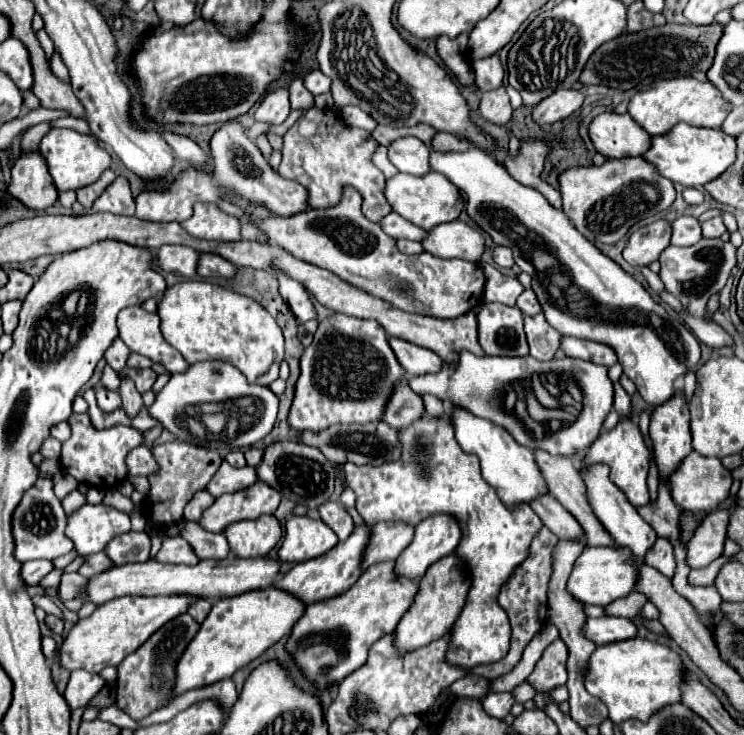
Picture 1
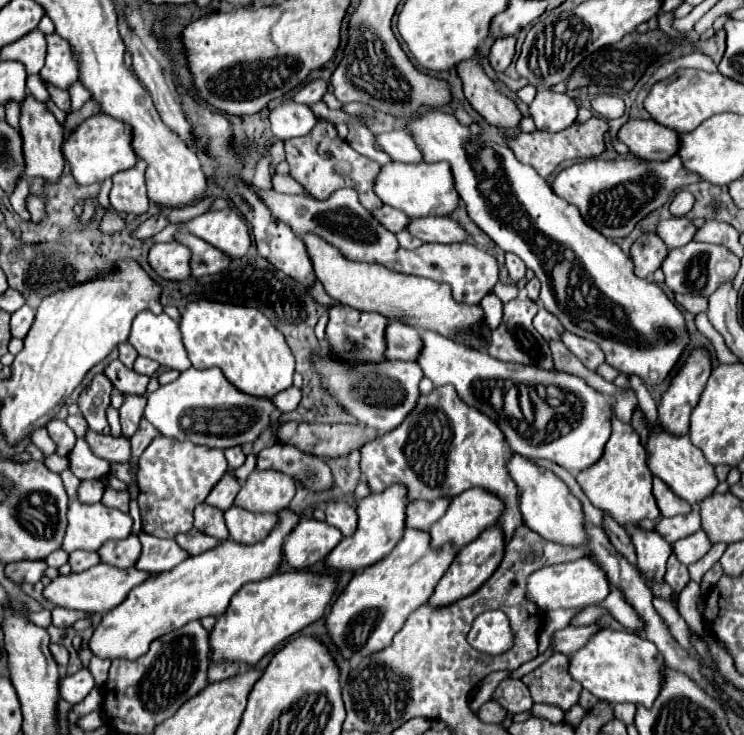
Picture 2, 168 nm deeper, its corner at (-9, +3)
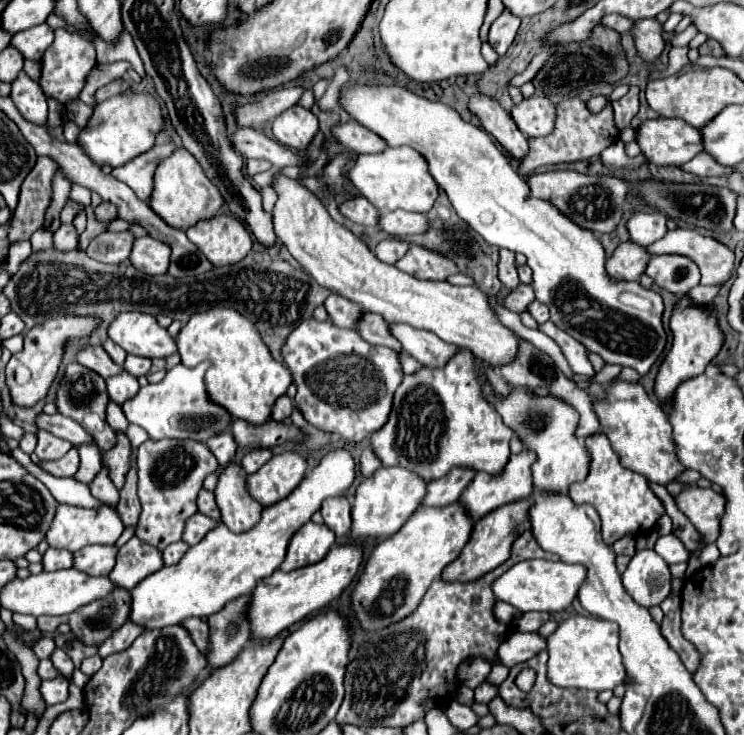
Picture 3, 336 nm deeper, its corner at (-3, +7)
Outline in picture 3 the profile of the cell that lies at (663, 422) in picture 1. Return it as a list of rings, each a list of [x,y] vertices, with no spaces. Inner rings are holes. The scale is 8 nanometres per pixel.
[[[688,295],[678,299],[678,303],[674,305],[674,311],[670,317],[670,331],[674,335],[672,347],[670,347],[668,355],[664,357],[658,377],[656,377],[656,395],[664,409],[672,397],[672,391],[678,387],[678,383],[682,383],[690,377],[702,375],[706,365],[718,355],[718,351],[724,343],[724,333],[718,327],[714,305],[696,305],[696,303],[692,303],[692,299]]]

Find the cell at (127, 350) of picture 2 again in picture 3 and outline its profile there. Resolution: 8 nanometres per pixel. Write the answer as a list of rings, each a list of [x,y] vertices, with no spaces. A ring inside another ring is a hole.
[[[106,339],[106,341],[102,343],[102,347],[104,347],[106,353],[112,357],[114,363],[118,363],[118,365],[124,363],[124,359],[126,359],[126,351],[122,351],[122,349],[112,341],[112,339]]]

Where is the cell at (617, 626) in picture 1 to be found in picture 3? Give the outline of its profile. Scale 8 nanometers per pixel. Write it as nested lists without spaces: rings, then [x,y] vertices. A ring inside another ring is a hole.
[[[514,631],[498,647],[498,661],[504,667],[514,667],[518,663],[528,661],[530,657],[534,657],[542,649],[546,649],[546,639],[540,637],[538,633]]]

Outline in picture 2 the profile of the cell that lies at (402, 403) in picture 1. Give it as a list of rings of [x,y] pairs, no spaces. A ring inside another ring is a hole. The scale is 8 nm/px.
[[[324,355],[316,357],[314,365],[322,373],[322,385],[328,389],[328,393],[336,395],[344,409],[358,419],[358,423],[376,427],[380,435],[396,429],[418,403],[420,397],[418,383],[424,377],[418,363],[384,361],[384,365],[350,367],[330,359],[330,355]]]

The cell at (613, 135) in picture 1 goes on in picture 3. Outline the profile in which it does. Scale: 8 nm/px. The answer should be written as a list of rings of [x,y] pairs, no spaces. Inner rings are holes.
[[[650,119],[638,129],[638,145],[654,165],[684,165],[704,151],[700,129],[686,121]]]

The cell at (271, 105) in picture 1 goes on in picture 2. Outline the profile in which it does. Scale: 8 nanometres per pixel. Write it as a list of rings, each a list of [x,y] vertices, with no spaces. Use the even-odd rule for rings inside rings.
[[[284,101],[276,105],[270,111],[268,119],[272,125],[272,133],[282,141],[292,137],[302,137],[312,129],[312,125],[316,125],[316,117],[310,111],[310,107],[300,105],[296,101]]]

